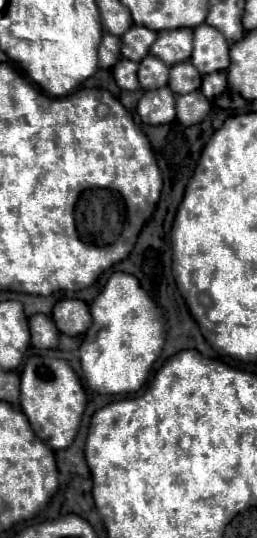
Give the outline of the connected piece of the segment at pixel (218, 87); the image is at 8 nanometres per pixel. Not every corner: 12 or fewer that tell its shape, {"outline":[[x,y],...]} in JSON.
{"outline":[[226,71],[204,75],[200,89],[208,99],[226,89]]}

